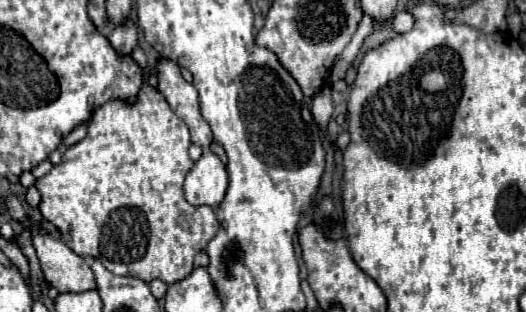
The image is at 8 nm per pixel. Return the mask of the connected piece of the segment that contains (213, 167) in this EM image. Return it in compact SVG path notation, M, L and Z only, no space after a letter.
M203 152L185 176L183 192L185 200L193 206L217 208L225 198L227 170L225 164L213 152Z

